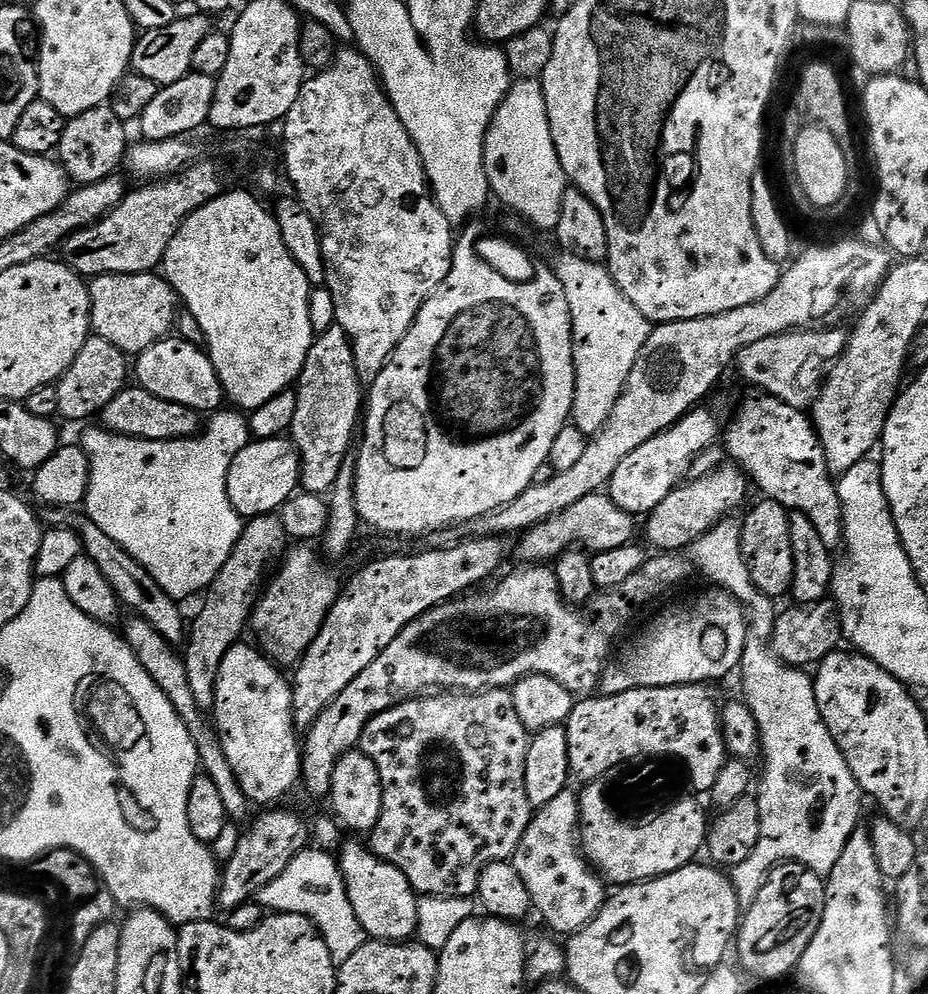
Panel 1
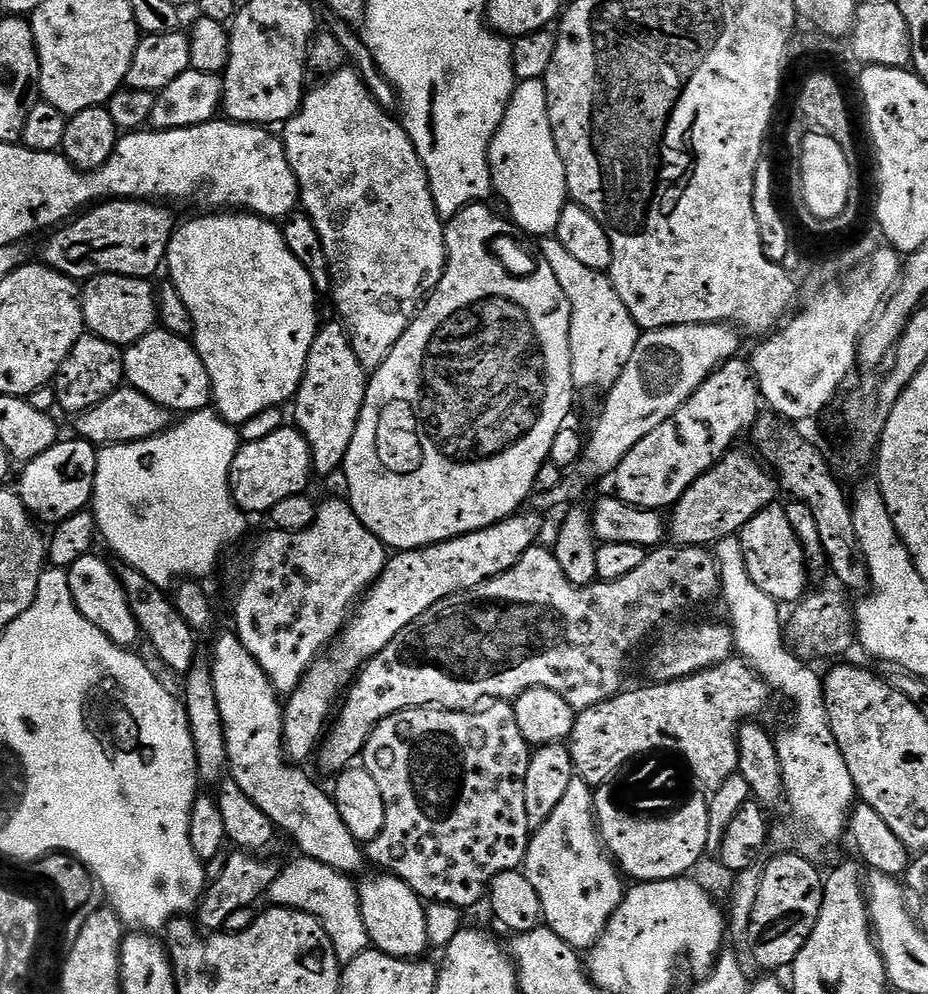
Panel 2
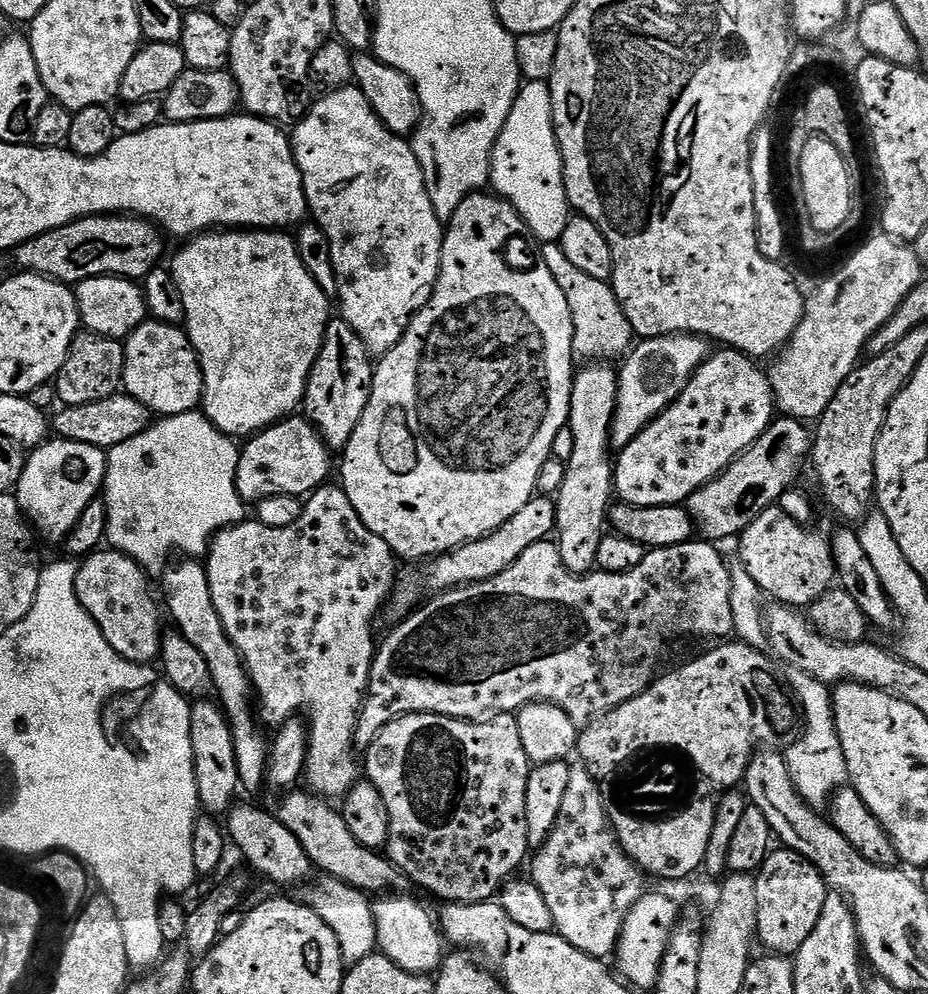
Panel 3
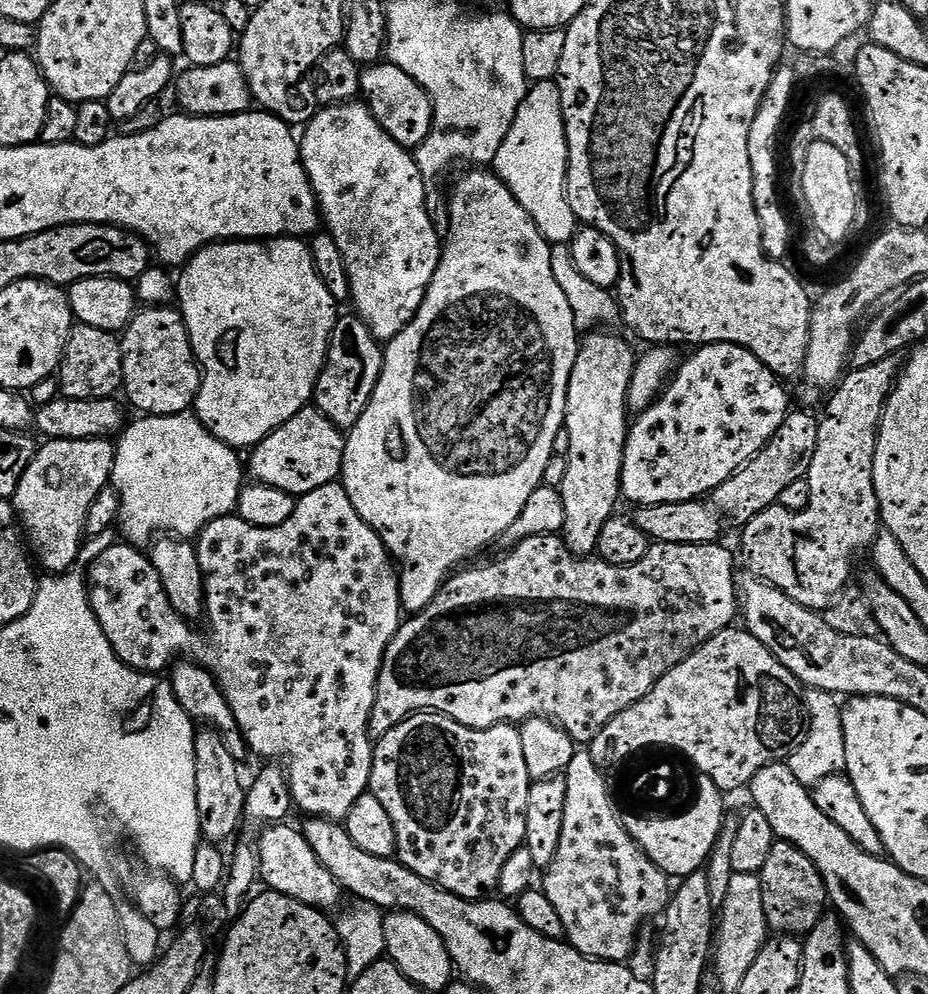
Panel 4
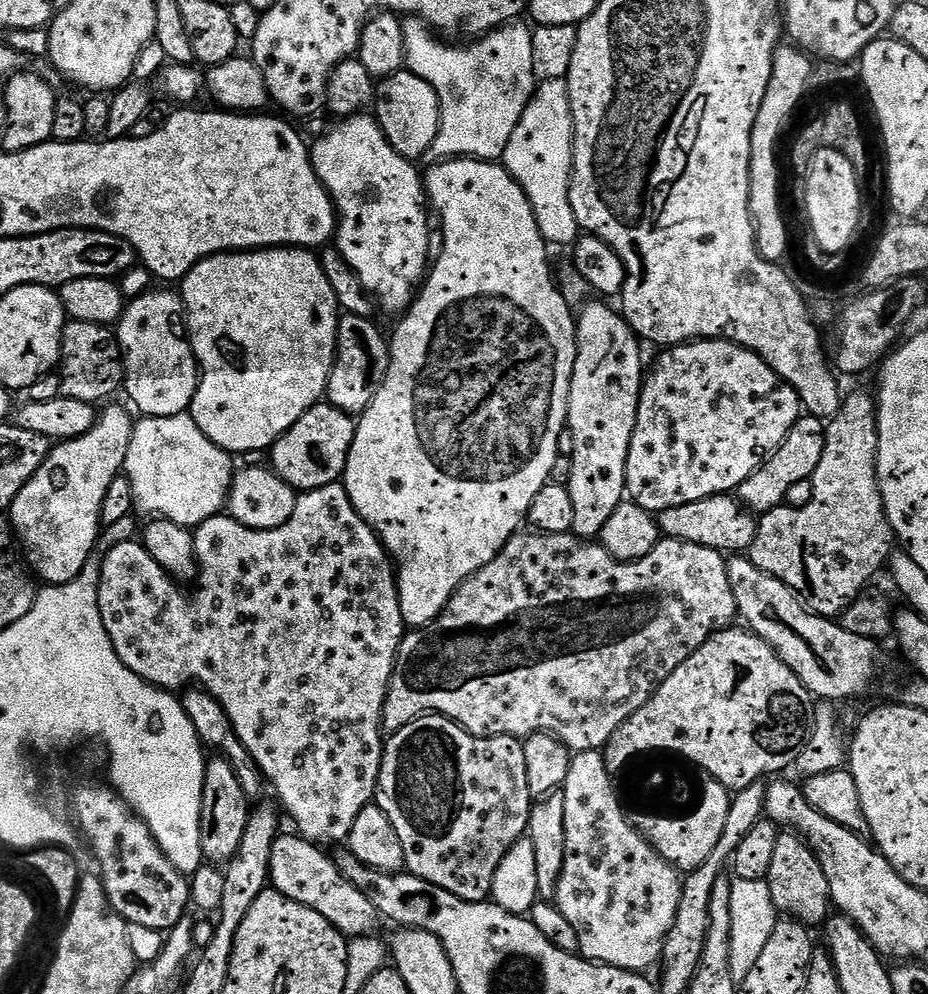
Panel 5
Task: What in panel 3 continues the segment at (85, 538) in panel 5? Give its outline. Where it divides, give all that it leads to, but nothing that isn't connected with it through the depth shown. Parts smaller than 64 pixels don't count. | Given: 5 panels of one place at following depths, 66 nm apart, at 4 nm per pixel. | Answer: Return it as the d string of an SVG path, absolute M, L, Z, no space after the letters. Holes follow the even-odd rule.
M54 438L33 449L14 489L20 511L28 522L52 541L63 541L103 489L107 453L89 443Z

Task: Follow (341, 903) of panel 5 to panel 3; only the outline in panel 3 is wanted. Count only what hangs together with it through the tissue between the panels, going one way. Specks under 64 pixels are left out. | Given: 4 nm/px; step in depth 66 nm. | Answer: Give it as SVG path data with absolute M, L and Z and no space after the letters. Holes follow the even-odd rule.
M233 803L226 813L226 836L238 851L244 855L244 860L260 876L273 880L276 884L300 884L311 872L314 865L311 858L302 850L302 842L282 826L271 811L255 808L252 804Z

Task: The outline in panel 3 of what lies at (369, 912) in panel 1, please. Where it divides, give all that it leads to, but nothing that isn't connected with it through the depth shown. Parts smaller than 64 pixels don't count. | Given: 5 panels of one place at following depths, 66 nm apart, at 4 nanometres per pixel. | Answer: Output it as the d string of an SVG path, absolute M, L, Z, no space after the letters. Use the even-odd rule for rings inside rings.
M384 894L372 905L376 923L376 943L379 951L390 958L399 968L416 976L435 973L444 962L446 941L437 921L408 894ZM380 900L380 901L379 901Z

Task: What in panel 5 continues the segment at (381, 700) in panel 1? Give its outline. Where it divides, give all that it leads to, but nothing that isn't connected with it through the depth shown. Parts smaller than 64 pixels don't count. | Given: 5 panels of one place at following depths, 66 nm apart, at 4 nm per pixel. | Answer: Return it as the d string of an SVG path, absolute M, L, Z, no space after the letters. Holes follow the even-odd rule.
M535 530L529 531L529 536L525 534L517 534L507 546L494 558L494 562L490 562L486 566L482 566L482 570L478 570L463 586L456 591L450 598L450 602L444 608L444 613L433 620L427 628L417 628L409 631L405 635L404 641L398 646L398 654L394 662L394 670L390 678L390 686L386 694L386 702L384 703L384 723L382 725L385 733L391 734L402 730L402 726L406 726L410 722L414 722L420 716L429 714L439 714L452 720L455 724L465 728L471 736L519 736L527 738L537 733L547 733L556 740L561 740L568 747L569 752L575 754L578 752L600 752L604 745L608 743L608 739L618 730L618 726L622 726L622 722L626 722L635 712L642 710L642 706L646 706L646 702L660 688L662 682L666 682L666 678L670 678L670 674L674 674L674 670L678 670L678 666L682 666L682 662L686 662L686 658L690 658L703 646L715 632L722 632L726 628L733 627L734 621L737 619L736 603L734 602L734 590L730 590L730 578L728 577L728 560L718 550L710 550L702 546L694 546L690 542L682 542L681 540L661 539L658 546L654 546L654 550L650 550L650 554L646 554L646 558L642 558L633 564L618 563L604 548L600 547L596 542L585 542L575 534L563 532L562 534L550 534L545 536Z

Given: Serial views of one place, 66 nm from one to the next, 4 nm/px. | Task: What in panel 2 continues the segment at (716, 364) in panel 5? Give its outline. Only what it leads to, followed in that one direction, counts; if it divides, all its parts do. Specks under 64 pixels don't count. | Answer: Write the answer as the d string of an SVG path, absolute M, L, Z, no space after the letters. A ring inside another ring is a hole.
M740 359L728 360L721 368L712 372L710 378L706 378L706 382L702 382L702 386L698 386L698 390L692 397L682 406L678 406L678 410L674 410L674 414L670 414L670 418L666 418L666 422L662 422L662 426L658 426L658 430L646 434L646 438L642 438L642 442L638 442L638 446L634 446L630 450L630 454L626 454L626 458L622 458L622 462L614 473L615 495L628 504L633 504L636 508L671 509L672 505L680 501L682 494L686 494L688 487L699 476L706 474L715 464L724 459L725 454L733 451L735 444L732 443L744 431L745 435L755 425L762 412L760 387L752 377L749 361Z

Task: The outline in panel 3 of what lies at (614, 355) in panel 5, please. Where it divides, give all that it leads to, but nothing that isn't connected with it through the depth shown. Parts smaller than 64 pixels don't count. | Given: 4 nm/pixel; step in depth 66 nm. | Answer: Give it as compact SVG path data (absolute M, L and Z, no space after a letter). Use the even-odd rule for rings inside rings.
M594 362L575 373L570 394L570 410L566 427L574 434L574 454L566 461L560 493L555 493L556 531L554 543L566 562L566 570L584 576L596 568L598 542L606 535L610 505L614 500L614 460L608 454L612 418L620 378L608 362Z

